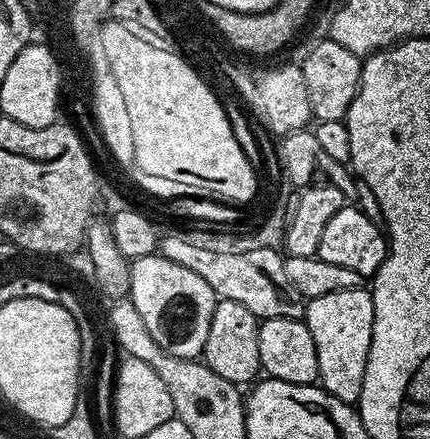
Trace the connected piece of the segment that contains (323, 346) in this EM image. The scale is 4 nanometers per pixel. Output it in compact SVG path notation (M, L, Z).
M369 288L349 289L348 291L332 291L332 295L312 297L306 303L304 318L308 331L312 331L312 343L316 343L316 359L318 360L318 381L321 388L331 393L336 399L357 402L364 387L364 371L370 354L372 331L374 330L374 298Z

